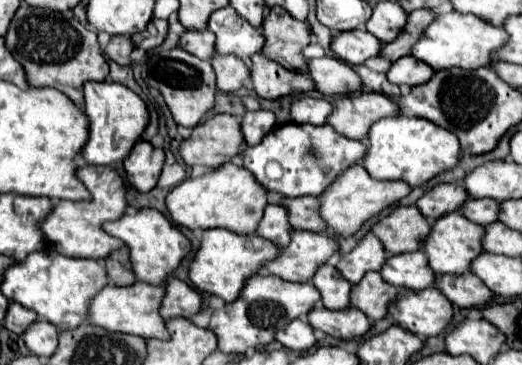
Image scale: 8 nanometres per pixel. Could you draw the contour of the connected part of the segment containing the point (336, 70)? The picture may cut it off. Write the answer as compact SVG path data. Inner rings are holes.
M315 58L309 60L309 72L313 82L317 84L317 90L325 96L335 94L361 94L363 82L359 74L343 60L339 58Z

